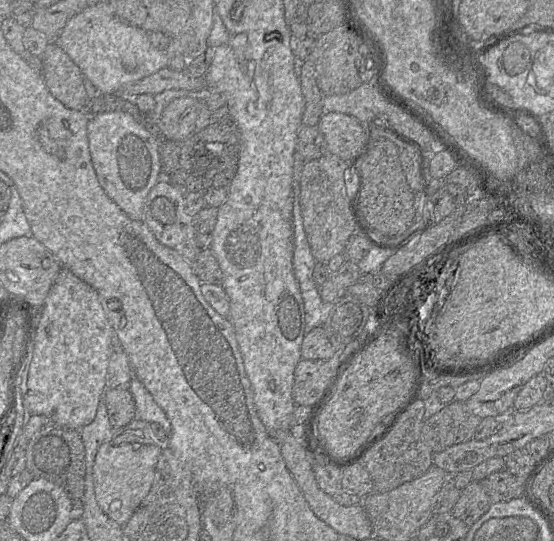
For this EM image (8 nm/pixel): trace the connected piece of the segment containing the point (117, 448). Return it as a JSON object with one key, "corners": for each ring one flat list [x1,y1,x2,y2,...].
{"corners":[[139,419,132,420,124,427,113,428,110,440,100,446,93,467,95,497,101,510,119,525,126,525,148,495,160,453,161,446,152,438,149,423]]}

